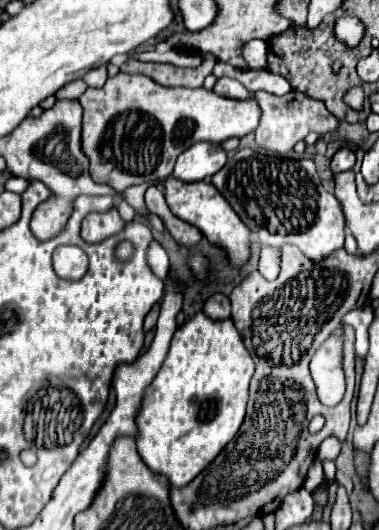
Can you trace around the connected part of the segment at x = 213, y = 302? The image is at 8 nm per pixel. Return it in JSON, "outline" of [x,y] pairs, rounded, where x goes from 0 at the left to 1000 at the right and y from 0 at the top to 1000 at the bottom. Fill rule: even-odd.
{"outline":[[[586,553],[559,557],[538,575],[538,594],[565,606],[591,606],[607,598],[607,564]]]}

